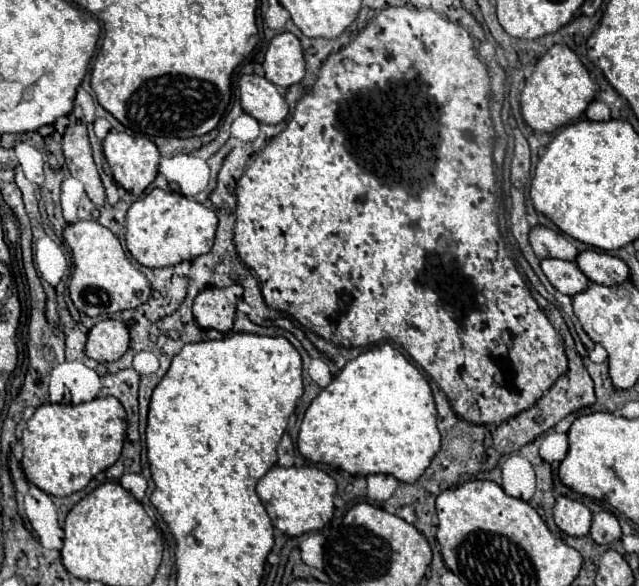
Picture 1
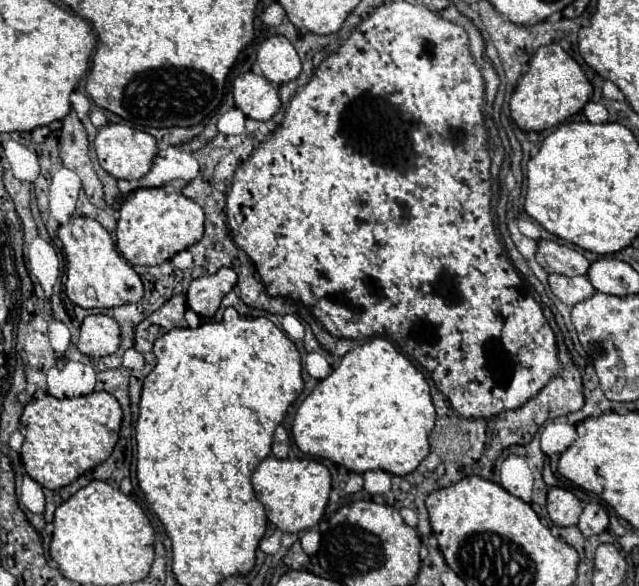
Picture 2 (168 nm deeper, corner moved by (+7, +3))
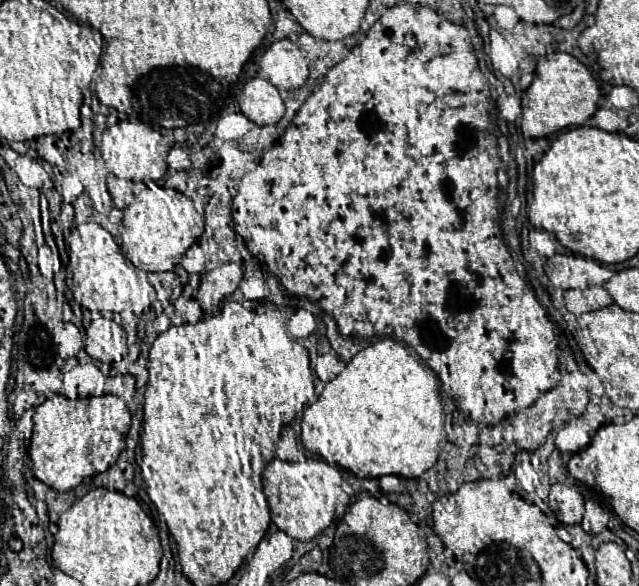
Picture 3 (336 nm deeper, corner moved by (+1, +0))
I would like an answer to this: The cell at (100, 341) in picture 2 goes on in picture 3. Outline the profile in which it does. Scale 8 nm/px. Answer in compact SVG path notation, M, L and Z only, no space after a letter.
M98 317L86 327L84 349L96 361L114 363L120 361L122 351L126 349L126 337L112 319Z

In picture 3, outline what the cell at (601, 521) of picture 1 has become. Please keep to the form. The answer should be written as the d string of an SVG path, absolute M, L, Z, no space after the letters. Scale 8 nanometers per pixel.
M586 501L586 511L584 511L584 519L580 525L586 533L600 533L602 529L606 529L608 517L598 505L594 505L592 501Z

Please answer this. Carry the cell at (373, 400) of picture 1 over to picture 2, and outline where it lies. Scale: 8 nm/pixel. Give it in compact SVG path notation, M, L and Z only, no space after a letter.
M372 338L362 346L350 350L340 366L330 372L298 406L292 424L292 436L296 446L318 460L330 460L346 466L352 472L386 470L396 476L406 476L430 454L428 436L434 428L436 412L430 400L430 388L424 374L394 348L386 338Z

